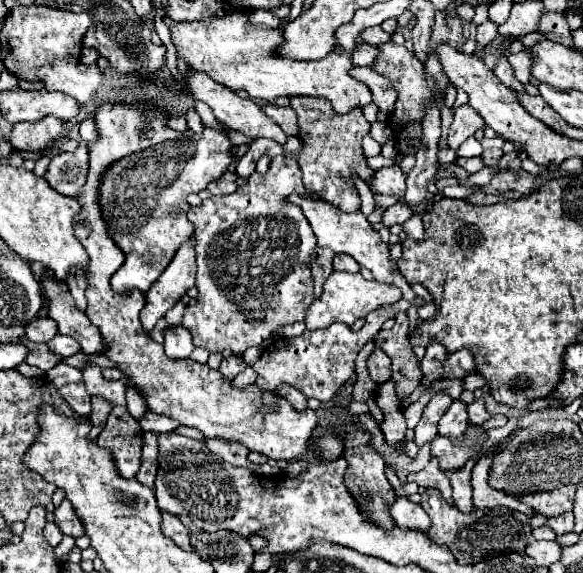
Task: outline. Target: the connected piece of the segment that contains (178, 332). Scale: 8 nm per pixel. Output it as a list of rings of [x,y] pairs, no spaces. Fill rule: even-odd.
[[[183,325],[165,329],[163,347],[165,347],[165,355],[169,359],[187,359],[191,355],[191,351],[195,349],[195,345],[191,341],[191,333],[185,331]]]

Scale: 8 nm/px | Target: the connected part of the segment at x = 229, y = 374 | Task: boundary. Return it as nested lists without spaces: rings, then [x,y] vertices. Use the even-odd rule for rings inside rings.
[[[231,355],[231,357],[225,357],[225,359],[221,361],[219,371],[223,373],[223,377],[225,377],[225,379],[235,379],[235,375],[237,375],[237,373],[241,373],[245,367],[247,367],[247,363],[245,363],[241,357]]]

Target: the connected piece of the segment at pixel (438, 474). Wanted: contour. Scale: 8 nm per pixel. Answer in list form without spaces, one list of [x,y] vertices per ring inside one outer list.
[[[431,457],[429,465],[427,465],[425,469],[421,469],[419,473],[411,473],[407,479],[413,481],[413,483],[417,483],[419,487],[431,487],[431,489],[441,491],[443,497],[449,499],[449,501],[453,503],[453,499],[451,499],[451,485],[449,485],[449,479],[447,479],[447,475],[439,469],[437,457]]]

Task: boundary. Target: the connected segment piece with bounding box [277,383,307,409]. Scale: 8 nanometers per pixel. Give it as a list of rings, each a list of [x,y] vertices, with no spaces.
[[[279,385],[277,387],[277,395],[279,397],[285,397],[293,407],[297,407],[297,409],[305,409],[307,407],[307,397],[301,393],[301,391],[297,391],[293,385]]]

